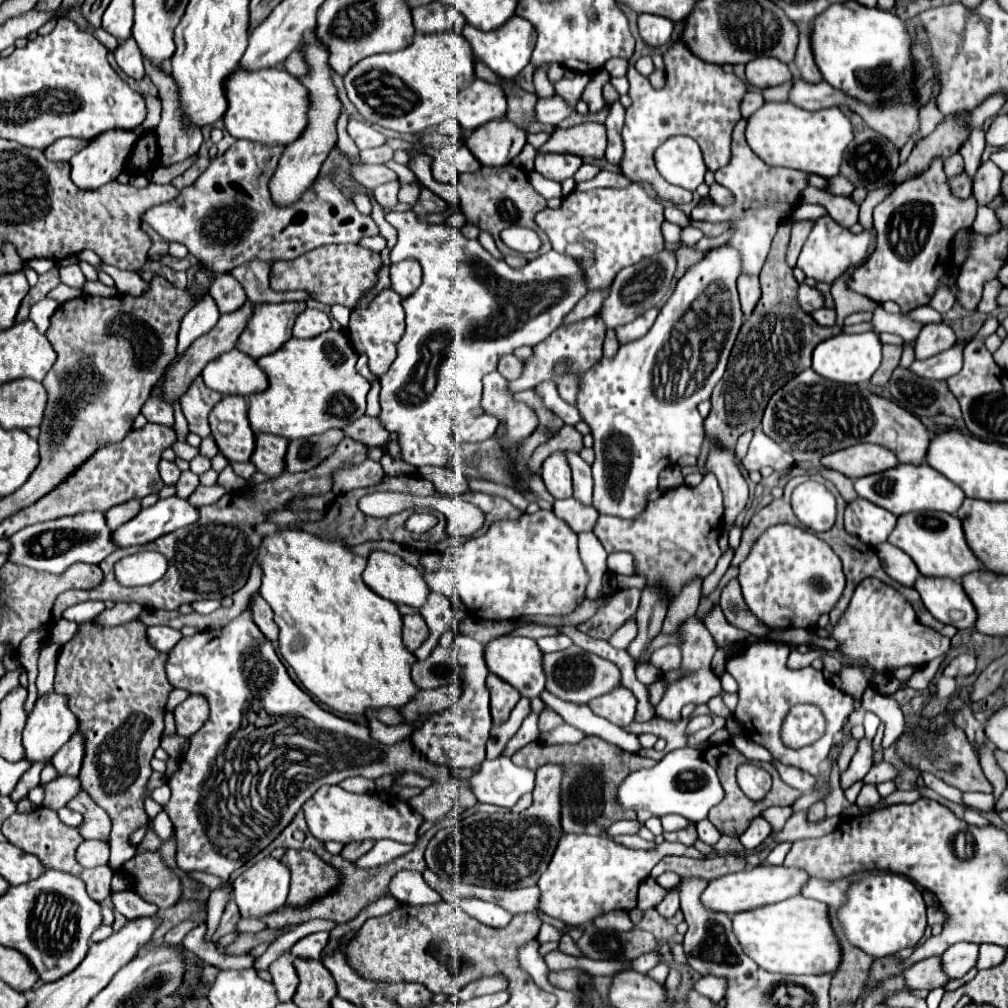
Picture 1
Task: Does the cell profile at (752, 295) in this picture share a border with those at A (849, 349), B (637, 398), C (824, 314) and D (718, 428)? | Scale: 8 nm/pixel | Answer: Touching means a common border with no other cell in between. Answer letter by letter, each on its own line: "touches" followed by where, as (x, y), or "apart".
A: apart
B: touches (739, 295)
C: apart
D: touches (758, 298)

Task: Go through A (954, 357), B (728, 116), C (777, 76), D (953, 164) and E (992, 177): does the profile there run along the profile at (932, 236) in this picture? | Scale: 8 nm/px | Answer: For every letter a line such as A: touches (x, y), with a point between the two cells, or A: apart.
A: apart
B: apart
C: apart
D: touches (943, 169)
E: touches (976, 199)

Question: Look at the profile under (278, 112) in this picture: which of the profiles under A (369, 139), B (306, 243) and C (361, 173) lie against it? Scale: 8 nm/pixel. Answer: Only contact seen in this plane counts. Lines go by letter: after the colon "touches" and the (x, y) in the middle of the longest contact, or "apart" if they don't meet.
A: apart
B: touches (260, 143)
C: apart

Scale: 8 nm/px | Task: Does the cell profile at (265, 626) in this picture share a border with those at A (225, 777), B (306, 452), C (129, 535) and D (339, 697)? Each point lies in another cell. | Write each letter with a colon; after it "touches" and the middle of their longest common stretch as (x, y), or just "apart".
A: touches (258, 626)
B: apart
C: apart
D: touches (273, 613)

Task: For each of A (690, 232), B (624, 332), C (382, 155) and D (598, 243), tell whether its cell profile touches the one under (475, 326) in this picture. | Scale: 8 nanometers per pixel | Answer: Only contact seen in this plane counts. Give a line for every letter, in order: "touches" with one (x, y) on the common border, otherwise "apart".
A: apart
B: apart
C: apart
D: touches (579, 264)

